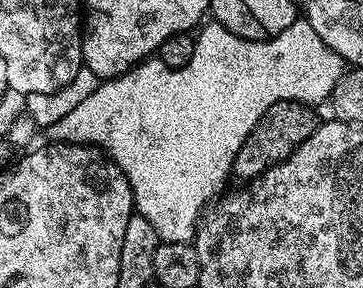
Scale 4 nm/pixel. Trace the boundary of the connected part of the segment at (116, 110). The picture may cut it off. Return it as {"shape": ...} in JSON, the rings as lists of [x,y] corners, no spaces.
{"shape":[[[296,18],[295,23],[291,27],[286,28],[284,32],[259,40],[242,39],[239,36],[234,36],[233,33],[223,28],[219,23],[207,21],[198,28],[195,35],[195,48],[193,49],[193,57],[189,57],[189,65],[184,67],[167,67],[157,57],[148,57],[123,75],[100,82],[98,87],[93,89],[93,93],[90,93],[89,97],[85,98],[85,101],[74,106],[56,124],[46,128],[45,135],[48,135],[46,137],[48,140],[57,143],[86,143],[87,146],[94,147],[100,152],[105,153],[106,158],[110,162],[115,163],[121,169],[121,173],[125,173],[125,177],[131,186],[134,210],[141,217],[145,217],[145,221],[149,221],[149,225],[153,225],[153,233],[156,240],[159,243],[191,243],[195,238],[195,228],[198,227],[205,208],[224,190],[224,188],[222,189],[223,182],[226,181],[227,175],[229,179],[229,176],[232,174],[235,158],[237,157],[237,149],[241,149],[241,145],[249,137],[249,133],[257,125],[257,121],[261,121],[264,113],[278,103],[326,104],[330,100],[333,89],[337,85],[339,78],[343,75],[344,70],[343,58],[337,53],[333,53],[333,49],[329,49],[325,45],[325,41],[321,41],[321,37],[317,37],[313,25],[309,25],[306,18]]]}

